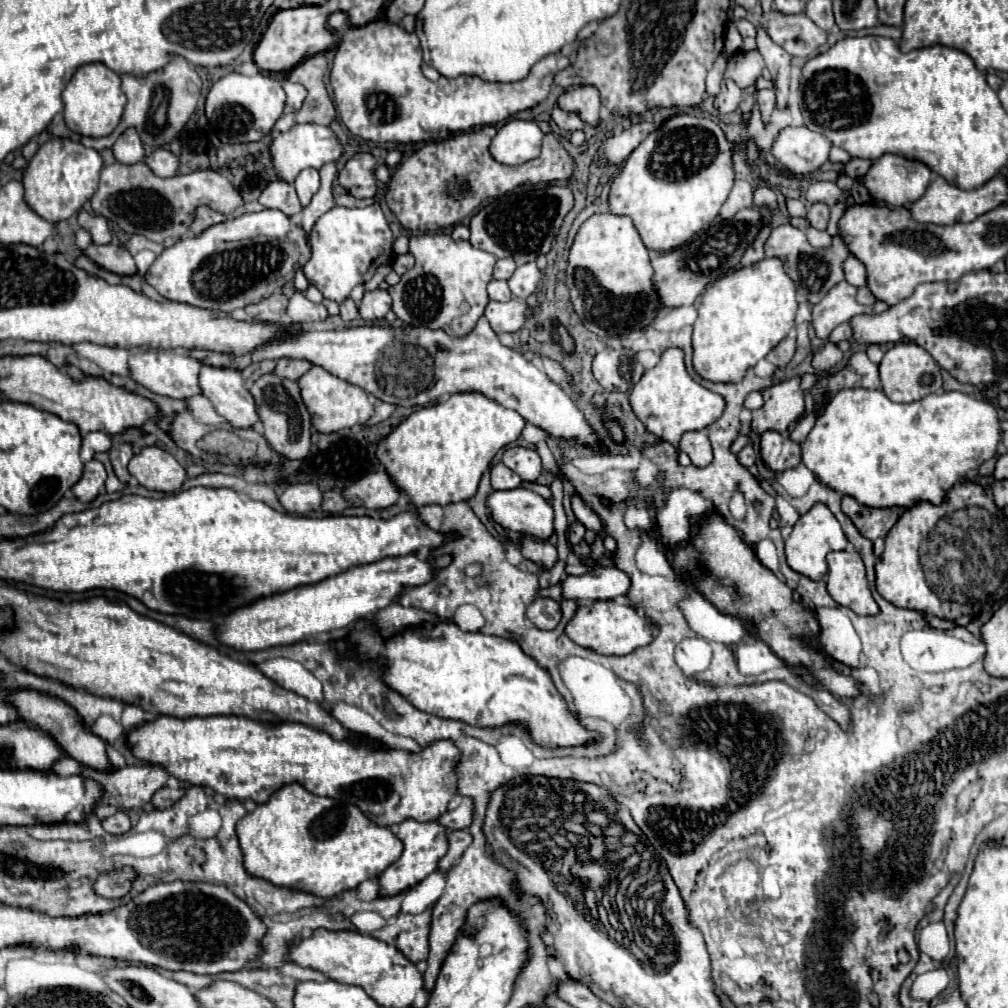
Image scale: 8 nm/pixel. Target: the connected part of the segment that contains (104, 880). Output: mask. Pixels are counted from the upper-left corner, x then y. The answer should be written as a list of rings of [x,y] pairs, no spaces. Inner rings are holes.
[[[124,866],[124,868],[114,868],[110,872],[98,874],[92,888],[102,898],[118,900],[132,890],[134,880],[136,880],[136,870],[132,866]]]

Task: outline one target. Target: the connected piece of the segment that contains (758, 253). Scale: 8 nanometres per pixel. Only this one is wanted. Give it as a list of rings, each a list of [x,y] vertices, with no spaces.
[[[764,226],[762,232],[760,232],[760,236],[758,236],[758,238],[748,246],[748,250],[744,252],[744,256],[742,256],[742,266],[752,266],[752,264],[756,264],[756,262],[760,262],[760,260],[764,258],[764,242],[766,242],[768,234],[770,234],[770,226]]]

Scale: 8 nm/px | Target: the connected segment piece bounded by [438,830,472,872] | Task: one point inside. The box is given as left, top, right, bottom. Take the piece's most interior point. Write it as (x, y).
(458, 840)

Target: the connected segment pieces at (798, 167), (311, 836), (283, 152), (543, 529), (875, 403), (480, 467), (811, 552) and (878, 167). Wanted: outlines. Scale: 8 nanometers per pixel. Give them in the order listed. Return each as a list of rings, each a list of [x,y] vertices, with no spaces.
[[[786,126],[772,142],[772,156],[786,170],[806,174],[816,172],[824,162],[828,162],[830,148],[830,140],[818,132],[812,132],[806,126]]]
[[[300,784],[282,786],[270,796],[266,804],[258,806],[254,812],[238,820],[236,836],[242,848],[244,868],[250,876],[262,878],[280,888],[300,890],[320,898],[334,898],[344,890],[356,888],[360,882],[368,878],[376,878],[390,864],[394,864],[402,854],[402,844],[390,832],[390,828],[372,824],[372,820],[368,820],[360,812],[360,808],[352,804],[314,796],[308,790],[304,790]]]
[[[298,124],[288,132],[278,134],[270,144],[270,158],[272,158],[274,170],[284,182],[290,182],[290,184],[294,182],[300,170],[304,168],[320,170],[326,162],[336,162],[340,154],[342,154],[342,142],[330,130],[330,126],[320,126],[320,124]]]
[[[520,486],[514,490],[492,492],[488,506],[492,508],[494,522],[498,522],[502,528],[540,540],[546,540],[554,534],[552,504],[532,490]]]
[[[852,388],[852,390],[840,390],[824,408],[822,416],[816,420],[812,432],[808,434],[808,438],[802,444],[802,462],[830,488],[834,488],[840,494],[848,494],[852,498],[856,498],[860,504],[868,504],[868,506],[902,506],[902,508],[910,508],[916,502],[932,502],[932,504],[942,504],[946,492],[954,486],[954,482],[958,482],[960,478],[964,478],[970,470],[980,468],[982,462],[990,460],[996,456],[998,452],[998,444],[1002,442],[1002,428],[1000,428],[1000,420],[998,420],[998,412],[996,406],[986,400],[986,398],[974,398],[962,392],[942,392],[942,394],[928,394],[926,398],[918,400],[918,402],[910,402],[910,404],[898,404],[892,402],[882,390],[866,390],[866,388]]]
[[[452,394],[440,406],[420,408],[402,420],[376,448],[376,458],[386,468],[396,488],[410,498],[416,508],[428,504],[446,506],[450,502],[470,500],[480,476],[488,468],[492,456],[514,442],[524,418],[514,410],[502,408],[482,394]]]
[[[818,502],[814,504],[806,514],[798,518],[798,522],[792,526],[790,536],[786,538],[786,562],[792,570],[798,574],[804,574],[812,580],[822,580],[828,574],[828,564],[826,564],[826,554],[834,550],[844,550],[848,544],[838,520],[834,518],[832,512],[828,512],[828,506]]]
[[[884,154],[884,156],[880,156],[878,160],[872,162],[870,170],[860,180],[868,188],[870,196],[876,202],[880,202],[884,206],[900,208],[900,206],[916,202],[926,192],[926,188],[930,184],[930,176],[932,176],[930,168],[924,166],[922,162],[908,160],[908,158],[902,158],[902,156],[896,156],[896,154]]]

